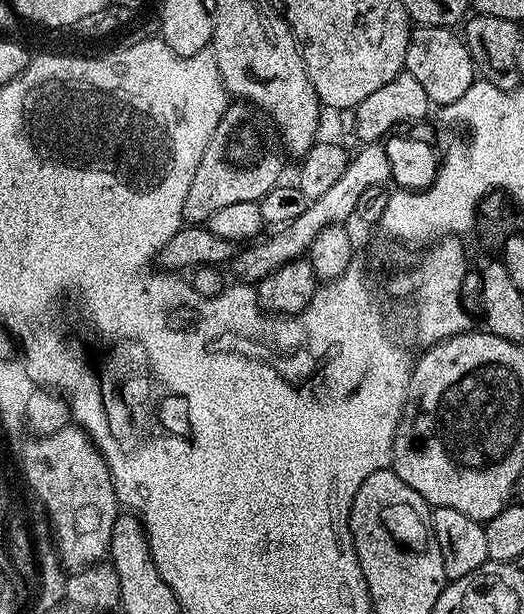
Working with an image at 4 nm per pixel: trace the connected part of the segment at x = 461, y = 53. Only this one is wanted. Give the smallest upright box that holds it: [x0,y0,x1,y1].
[405,25,475,108]

